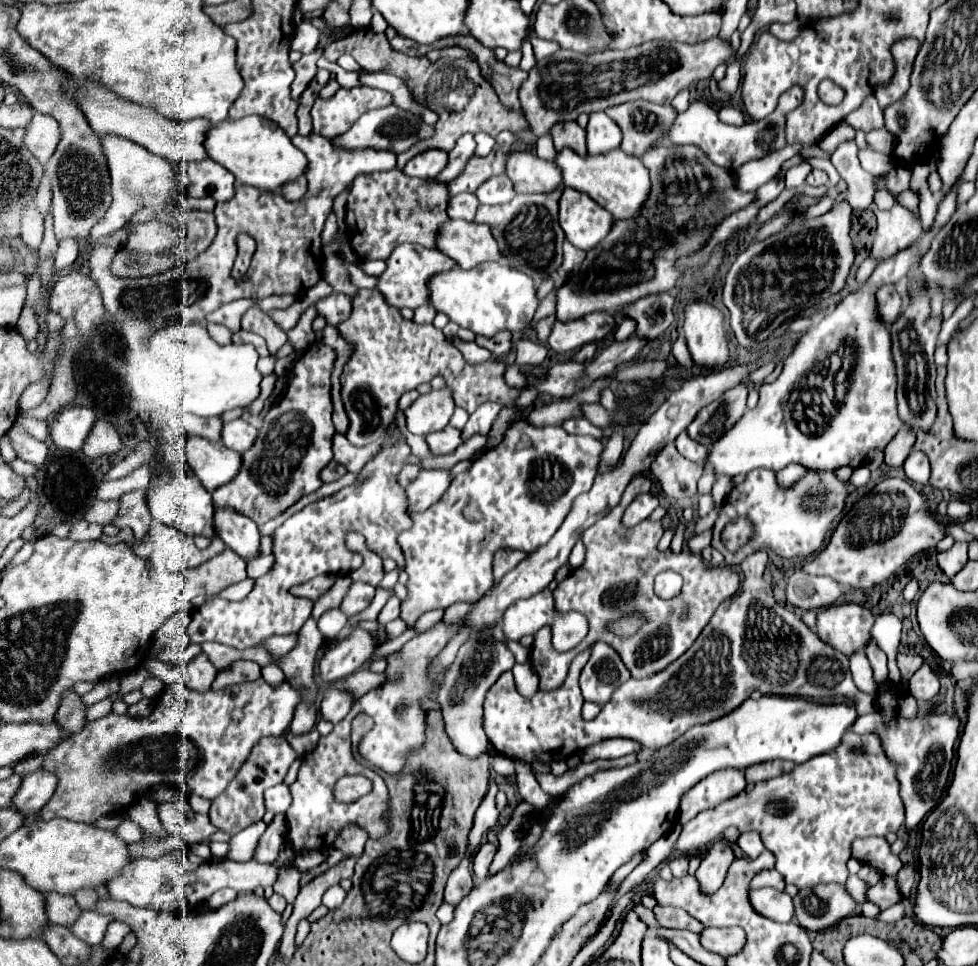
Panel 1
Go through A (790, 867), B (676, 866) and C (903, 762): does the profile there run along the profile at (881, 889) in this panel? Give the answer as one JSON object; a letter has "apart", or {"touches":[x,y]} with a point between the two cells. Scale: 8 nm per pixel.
{"A":"apart","B":"apart","C":"apart"}

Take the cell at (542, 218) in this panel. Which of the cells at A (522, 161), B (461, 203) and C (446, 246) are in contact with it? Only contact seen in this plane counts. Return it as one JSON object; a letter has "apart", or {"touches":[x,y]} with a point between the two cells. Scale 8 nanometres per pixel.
{"A":{"touches":[539,192]},"B":{"touches":[475,212]},"C":{"touches":[495,240]}}

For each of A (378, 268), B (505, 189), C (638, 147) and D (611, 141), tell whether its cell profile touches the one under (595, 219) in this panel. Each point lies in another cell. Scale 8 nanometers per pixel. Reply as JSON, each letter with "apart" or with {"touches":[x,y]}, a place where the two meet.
{"A":"apart","B":"apart","C":"apart","D":"apart"}

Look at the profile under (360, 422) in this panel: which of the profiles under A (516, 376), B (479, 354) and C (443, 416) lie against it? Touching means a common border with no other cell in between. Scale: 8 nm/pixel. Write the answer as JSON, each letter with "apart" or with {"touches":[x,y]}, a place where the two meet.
{"A":{"touches":[507,382]},"B":{"touches":[477,363]},"C":{"touches":[452,393]}}

